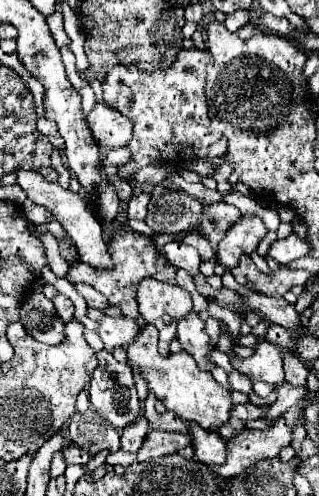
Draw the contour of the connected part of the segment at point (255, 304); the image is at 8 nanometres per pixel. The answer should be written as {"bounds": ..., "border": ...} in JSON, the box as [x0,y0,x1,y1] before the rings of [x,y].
{"bounds":[222,271,298,328],"border":[[[230,271],[222,274],[223,287],[230,288],[234,292],[238,292],[240,296],[244,296],[246,304],[250,310],[256,310],[264,316],[264,320],[280,324],[284,328],[298,328],[298,312],[294,310],[294,304],[286,302],[284,298],[276,298],[276,296],[266,296],[266,294],[256,294],[252,290],[248,290],[246,286],[238,284]]]}

